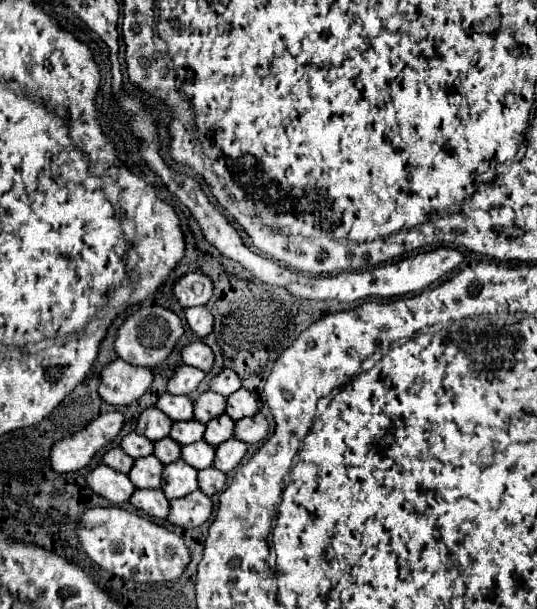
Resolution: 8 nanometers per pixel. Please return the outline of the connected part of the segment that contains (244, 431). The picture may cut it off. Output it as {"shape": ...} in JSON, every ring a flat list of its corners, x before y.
{"shape":[[256,414,256,416,248,416,236,422,234,428,234,436,246,444,258,444,264,442,268,436,268,420,264,418,264,414]]}

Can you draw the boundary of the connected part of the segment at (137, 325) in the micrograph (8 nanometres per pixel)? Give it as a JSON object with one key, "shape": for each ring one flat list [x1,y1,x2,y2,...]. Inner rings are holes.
{"shape":[[146,306,146,308,136,310,120,326,114,348,124,362,130,362,130,364,142,366,142,368,154,368,170,356,170,352,174,350,174,346,176,346,176,342,180,340,182,334,184,334,182,320,172,310,160,308,160,306]]}

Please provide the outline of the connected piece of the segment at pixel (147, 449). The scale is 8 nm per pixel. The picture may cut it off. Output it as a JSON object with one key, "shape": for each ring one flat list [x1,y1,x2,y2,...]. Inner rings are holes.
{"shape":[[136,432,128,434,128,436,122,440,122,444,120,444,120,446,122,446,122,450,124,450,128,456,132,456,134,460,136,460,136,458,150,456,150,454,154,452,152,442,150,442,150,440,146,440,144,436,136,434]]}

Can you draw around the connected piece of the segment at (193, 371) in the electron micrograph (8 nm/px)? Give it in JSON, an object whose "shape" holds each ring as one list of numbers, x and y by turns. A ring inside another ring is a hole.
{"shape":[[180,364,176,368,176,374,168,382,168,392,170,394,190,394,198,388,198,384,204,380,204,372,186,364]]}

